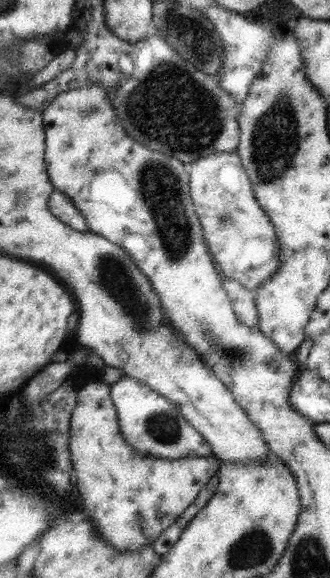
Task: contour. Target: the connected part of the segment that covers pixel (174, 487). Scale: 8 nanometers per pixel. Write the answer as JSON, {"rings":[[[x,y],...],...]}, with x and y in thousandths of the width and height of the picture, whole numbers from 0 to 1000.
{"rings":[[[306,654],[267,656],[239,675],[233,701],[215,716],[209,777],[221,837],[245,855],[239,881],[297,919],[297,926],[348,950],[409,953],[461,939],[597,862],[621,837],[661,817],[670,798],[652,789],[555,794],[470,794],[427,787],[388,766],[364,746],[352,704],[333,689],[333,668]]]}

